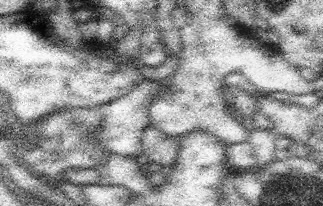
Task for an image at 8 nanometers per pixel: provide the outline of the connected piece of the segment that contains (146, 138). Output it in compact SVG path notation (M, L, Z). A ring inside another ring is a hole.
M147 127L141 133L141 151L143 155L155 163L161 165L163 171L171 169L177 161L177 139L169 139L167 135L163 135L161 131L157 131L155 127Z

